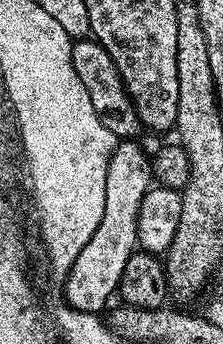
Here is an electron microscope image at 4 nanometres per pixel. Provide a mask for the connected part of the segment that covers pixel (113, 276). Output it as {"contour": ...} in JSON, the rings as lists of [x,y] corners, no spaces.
{"contour":[[[136,140],[117,141],[110,156],[110,164],[106,168],[106,208],[102,224],[98,224],[94,236],[90,236],[86,248],[78,252],[78,260],[74,260],[72,271],[64,285],[64,298],[74,309],[99,315],[112,302],[112,294],[114,298],[119,291],[126,260],[130,260],[130,256],[137,253],[138,208],[142,208],[142,196],[146,196],[146,192],[153,185],[149,151],[144,151]]]}

